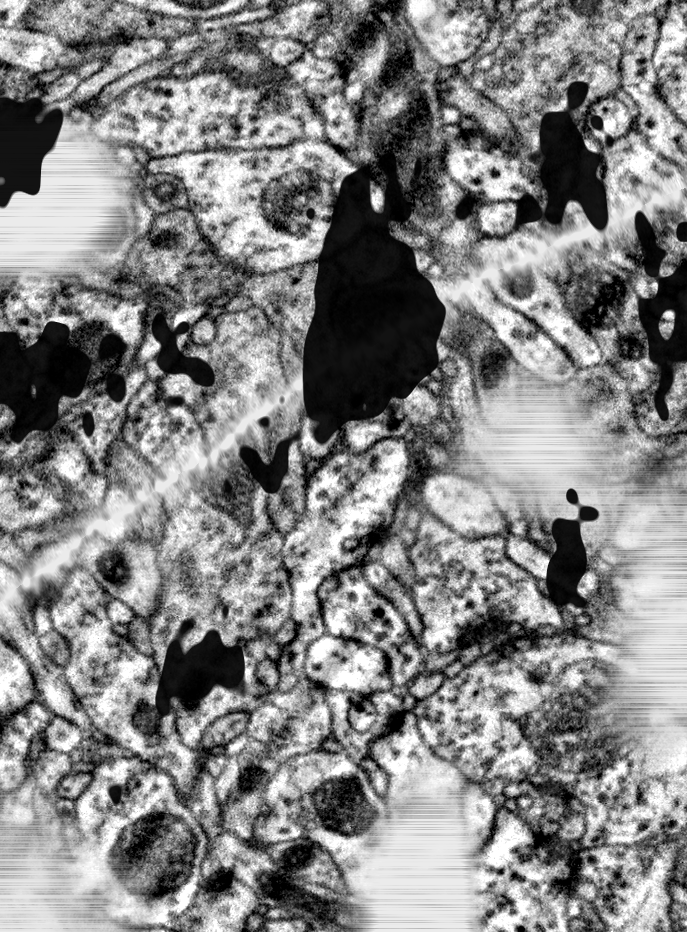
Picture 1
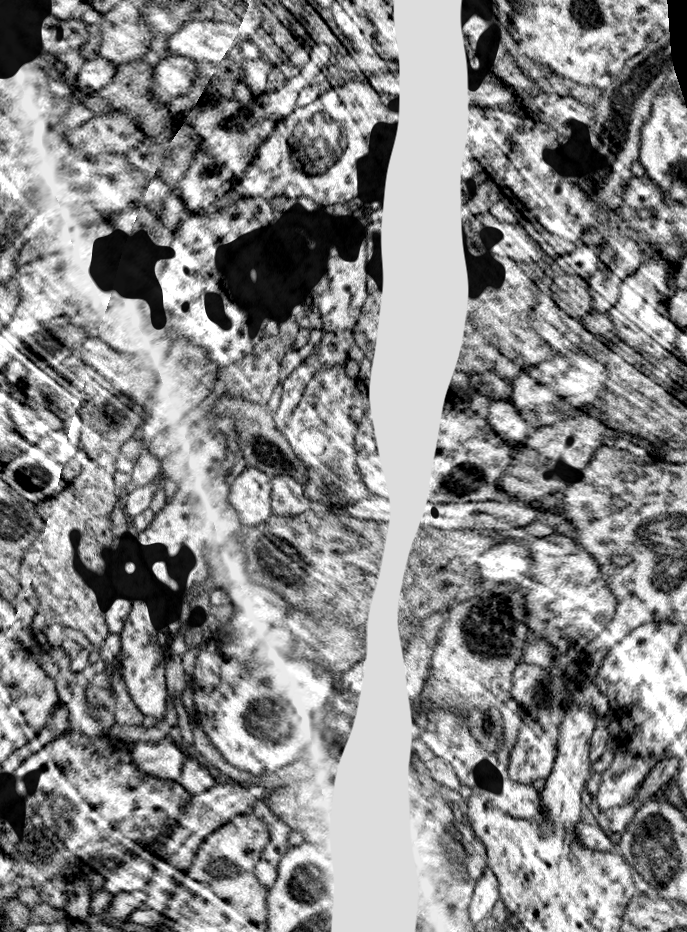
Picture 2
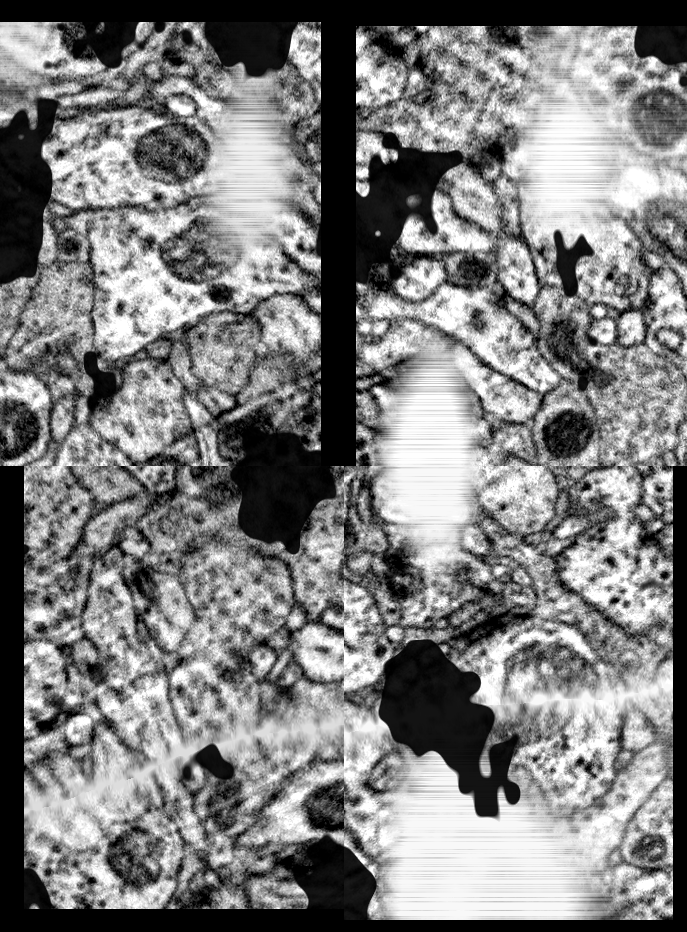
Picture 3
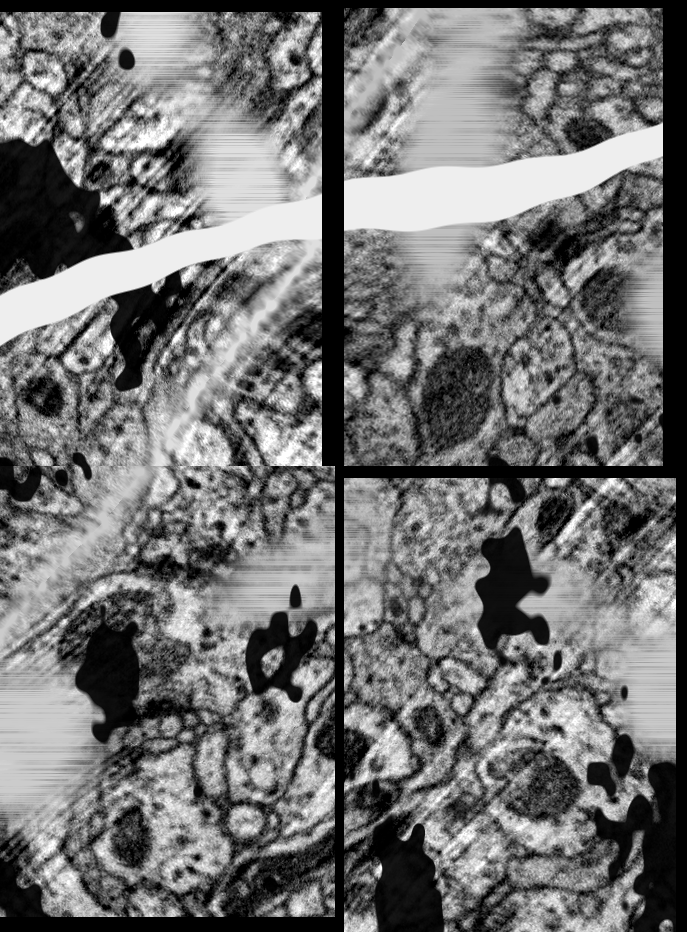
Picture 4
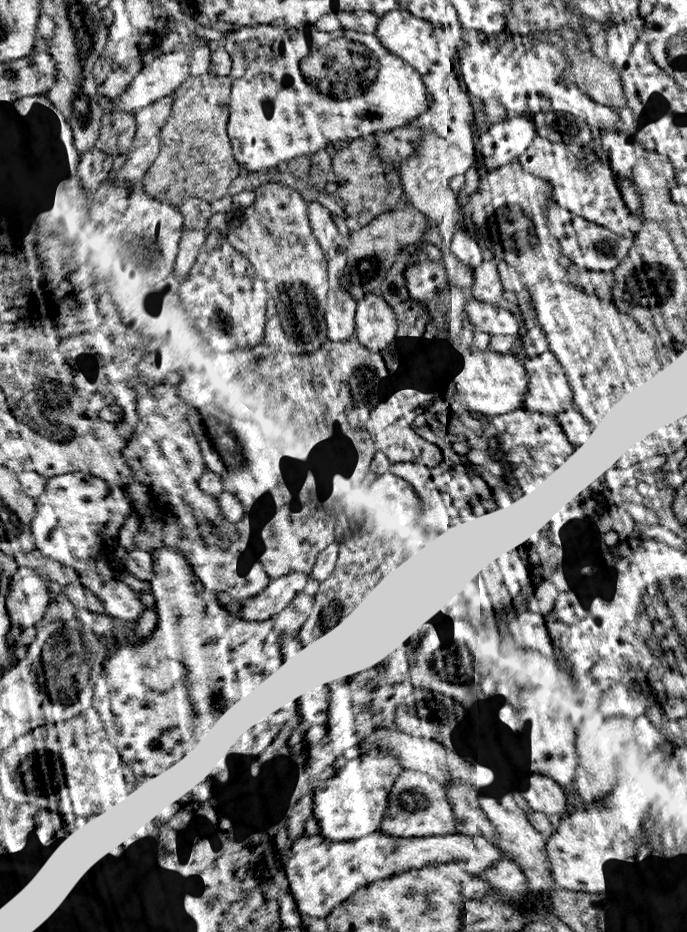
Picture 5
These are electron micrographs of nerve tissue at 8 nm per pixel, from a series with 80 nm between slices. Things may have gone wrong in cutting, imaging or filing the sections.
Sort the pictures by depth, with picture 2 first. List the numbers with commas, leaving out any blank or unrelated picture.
2, 5, 3, 4, 1

